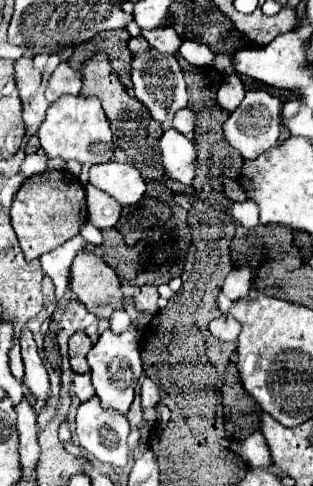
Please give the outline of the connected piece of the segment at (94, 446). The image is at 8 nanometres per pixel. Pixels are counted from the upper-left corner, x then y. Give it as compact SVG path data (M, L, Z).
M93 396L85 402L81 402L81 406L77 408L77 416L75 416L75 424L77 424L77 438L79 444L93 454L97 460L107 462L111 466L125 466L127 464L127 456L129 450L125 448L127 444L127 436L129 436L129 420L125 418L125 414L117 414L117 410L105 410L99 404L99 398Z

